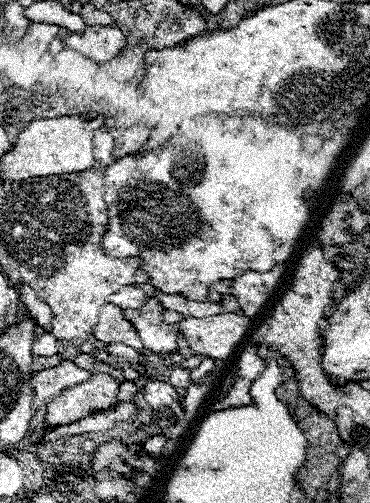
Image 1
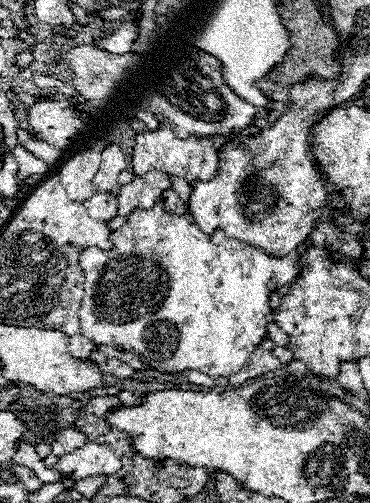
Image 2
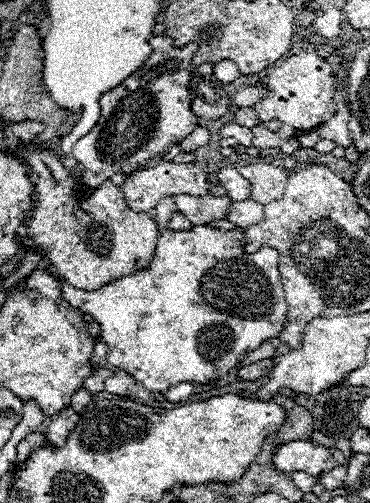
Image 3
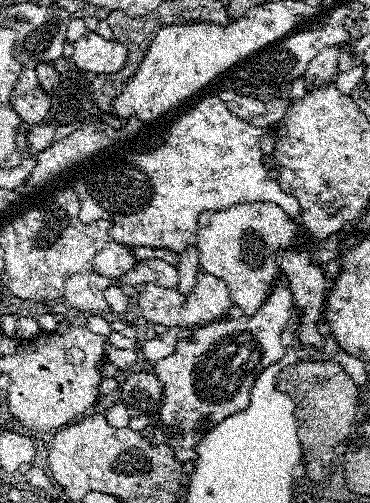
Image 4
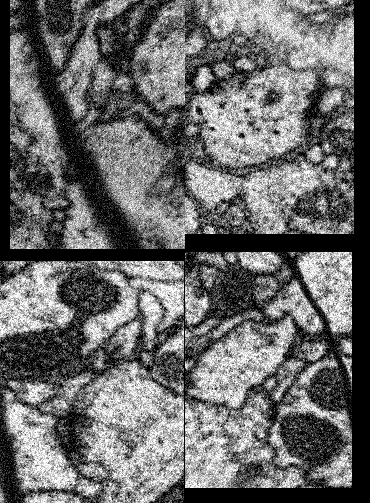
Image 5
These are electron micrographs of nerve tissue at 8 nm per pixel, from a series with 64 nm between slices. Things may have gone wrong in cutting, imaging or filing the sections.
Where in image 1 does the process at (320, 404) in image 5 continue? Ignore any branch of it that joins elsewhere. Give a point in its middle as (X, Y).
(203, 211)

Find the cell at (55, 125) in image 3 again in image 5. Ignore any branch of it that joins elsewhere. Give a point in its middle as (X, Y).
(122, 163)

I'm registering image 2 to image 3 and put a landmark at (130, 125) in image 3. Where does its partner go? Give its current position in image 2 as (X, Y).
(187, 85)

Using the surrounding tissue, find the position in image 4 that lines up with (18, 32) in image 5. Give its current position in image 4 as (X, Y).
(168, 281)

